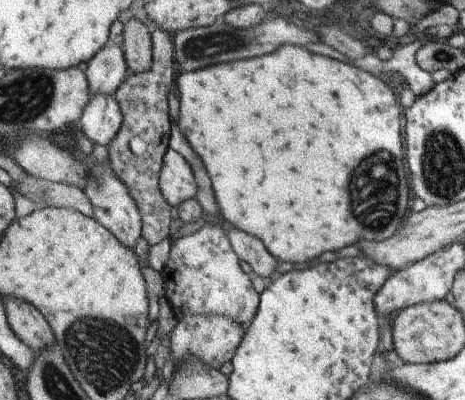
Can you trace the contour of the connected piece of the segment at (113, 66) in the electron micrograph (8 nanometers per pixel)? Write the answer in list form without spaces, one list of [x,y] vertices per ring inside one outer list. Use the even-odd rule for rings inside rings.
[[[110,41],[95,58],[88,62],[86,75],[90,82],[91,98],[97,94],[113,96],[129,74],[123,47]]]

